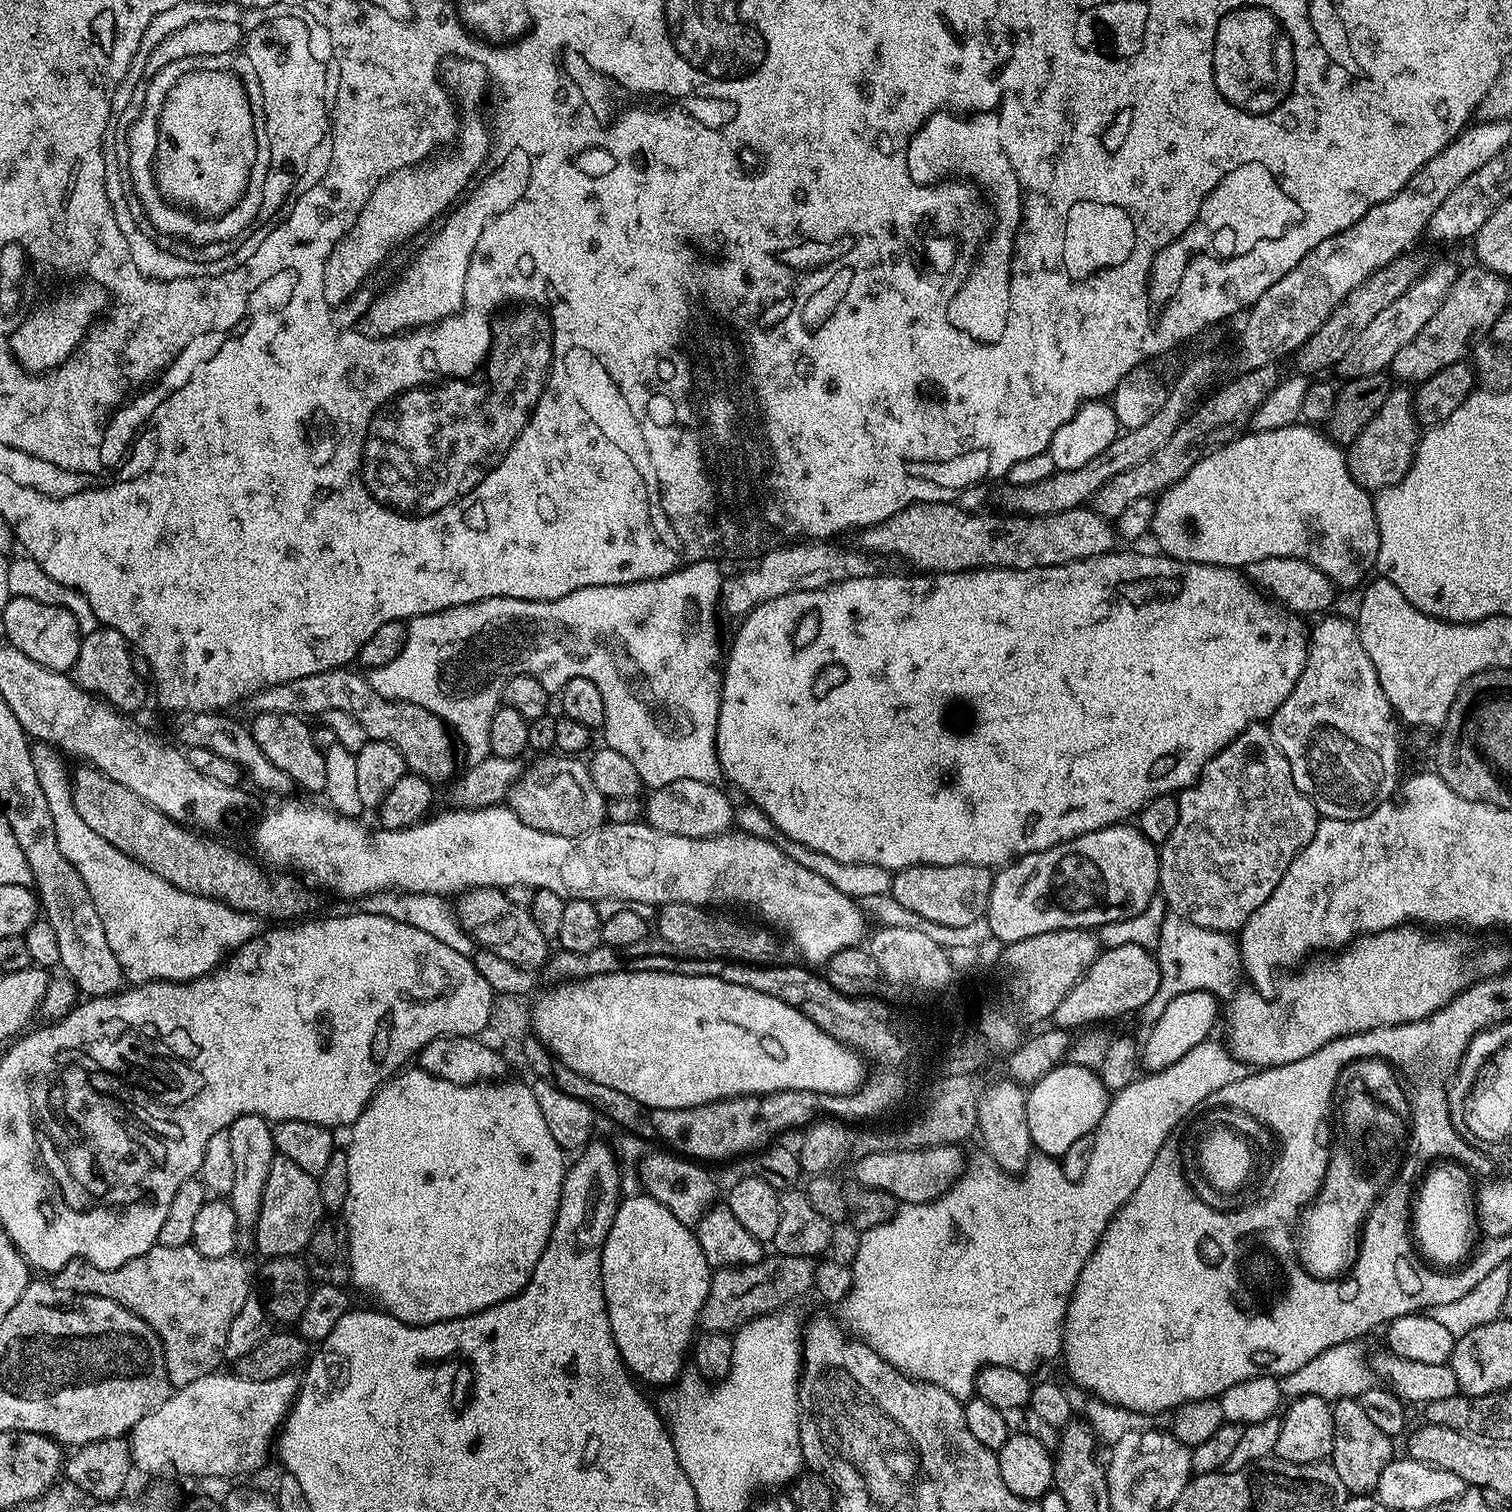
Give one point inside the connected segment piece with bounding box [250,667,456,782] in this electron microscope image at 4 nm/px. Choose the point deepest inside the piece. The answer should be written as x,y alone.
425,742

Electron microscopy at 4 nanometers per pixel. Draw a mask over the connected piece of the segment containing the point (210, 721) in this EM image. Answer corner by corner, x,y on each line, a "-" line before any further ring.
224,710
181,715
177,719
180,721
176,724
177,738
175,737
175,739
185,749
214,750
214,754
222,754
222,758
230,758
230,762
239,765
247,779
248,776
252,779
253,786
261,788
264,792
288,792
294,788
294,781
290,778
290,774
286,774
286,770
278,770
278,766
274,766
274,762
270,762
270,758
266,758
263,748
252,736
251,727
228,715
232,714

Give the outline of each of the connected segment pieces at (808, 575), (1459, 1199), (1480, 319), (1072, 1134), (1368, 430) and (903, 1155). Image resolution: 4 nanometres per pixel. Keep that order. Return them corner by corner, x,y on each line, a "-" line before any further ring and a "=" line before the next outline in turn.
832,542
788,544
763,553
757,566
721,581
719,609
728,616
742,618
758,605
802,589
822,589
850,578
870,578
881,571
881,561
863,547
835,548
=
1438,1160
1434,1163
1431,1163
1429,1165
1430,1170
1427,1172
1423,1182
1422,1186
1418,1192
1418,1198
1414,1200
1414,1205
1412,1208
1412,1230
1414,1233
1415,1241
1417,1242
1419,1251
1421,1252
1421,1255
1427,1260
1430,1261
1433,1265
1442,1267
1442,1268
1452,1268
1456,1265
1459,1265
1460,1263
1463,1263
1472,1252
1472,1249
1470,1250
1473,1242
1474,1242
1474,1232
1476,1234
1476,1194
1474,1191
1474,1188
1472,1190
1472,1180
1473,1177
1471,1176
1471,1173
1469,1172
1469,1169
1457,1161
1453,1160
=
1473,266
1465,272
1463,269
1450,286
1434,318
1430,318
1430,322
1426,322
1426,326
1422,326
1422,330
1418,330
1418,334
1414,334
1414,338
1406,342
1398,354
1394,354
1391,375
1397,381
1412,386
1438,374
1438,370
1446,366
1461,363
1476,341
1490,330
1490,326
1494,326
1497,318
1509,307
1508,284
1505,277
1497,276
1488,268
=
1061,1062
1038,1078
1027,1089
1026,1126
1030,1130
1032,1147
1037,1153
1059,1158
1083,1136
1091,1136
1106,1114
1110,1093
1102,1082
1099,1071
1081,1064
=
1393,386
1386,402
1382,404
1382,410
1378,410
1378,414
1370,418
1362,434
1358,434
1358,438
1354,438
1354,442
1347,445
1350,474
1354,482
1358,482
1358,486
1362,486
1370,494
1394,486
1410,470
1418,439
1416,411
1412,408
1413,395
1411,387
=
943,1144
937,1148
871,1152
855,1161
854,1178
862,1186
886,1190
886,1194
890,1194
901,1205
931,1204
943,1192
947,1192
966,1170
966,1159
960,1151
955,1144

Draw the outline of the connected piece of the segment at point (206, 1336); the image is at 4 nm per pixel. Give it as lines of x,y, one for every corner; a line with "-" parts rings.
157,1242
146,1254
114,1270
102,1270
89,1260
71,1260
58,1273
58,1284
61,1289
76,1292
72,1294
110,1298
142,1318
164,1344
173,1389
185,1388
198,1378
213,1375
219,1369
216,1367
225,1363
230,1322
250,1295
248,1268
238,1257
206,1258
187,1244
162,1246

